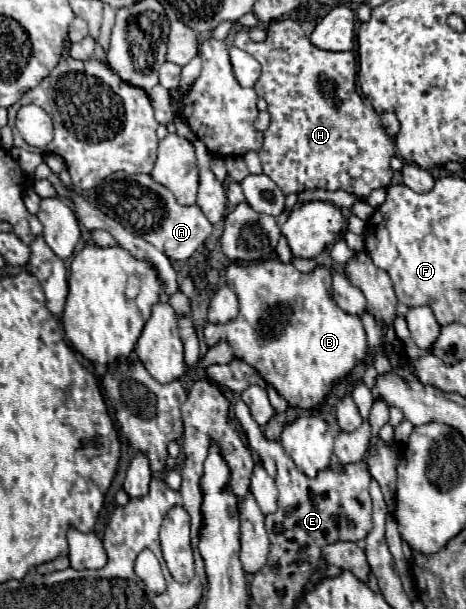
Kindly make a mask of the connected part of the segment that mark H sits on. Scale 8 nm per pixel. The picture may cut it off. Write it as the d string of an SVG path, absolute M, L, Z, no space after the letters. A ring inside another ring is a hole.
M292 19L270 21L264 25L264 29L268 35L260 43L254 43L246 31L236 33L236 47L248 51L262 65L262 75L254 85L254 91L262 91L270 113L270 127L264 131L264 143L258 151L262 171L284 191L284 195L322 187L328 191L344 189L358 197L368 197L374 189L388 187L392 179L390 159L394 155L394 141L382 127L380 115L374 111L374 107L362 101L362 97L356 93L354 55L314 47L304 35L302 27Z

